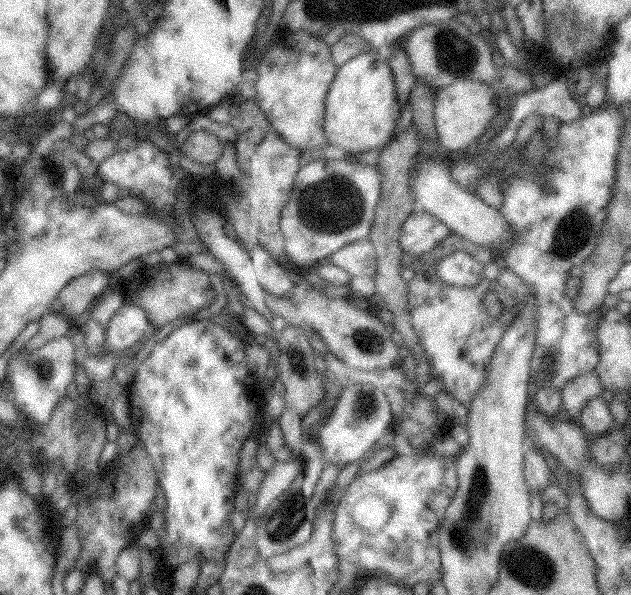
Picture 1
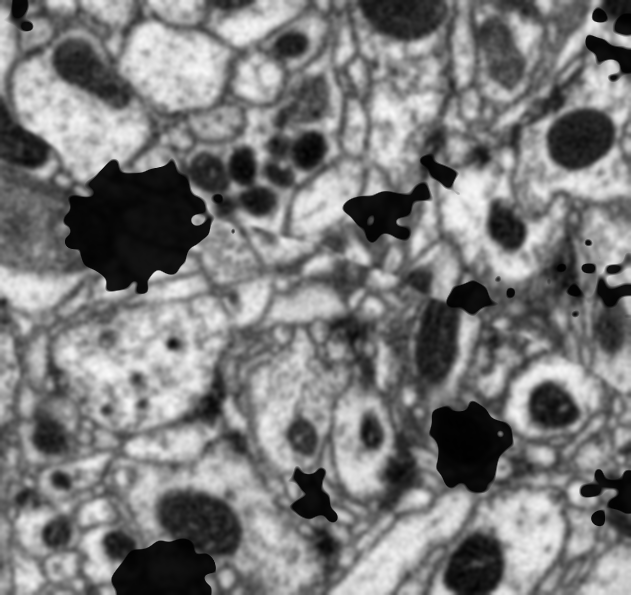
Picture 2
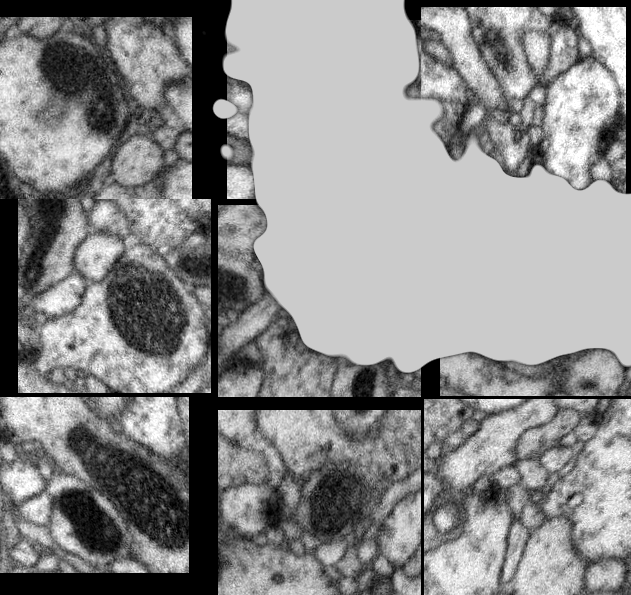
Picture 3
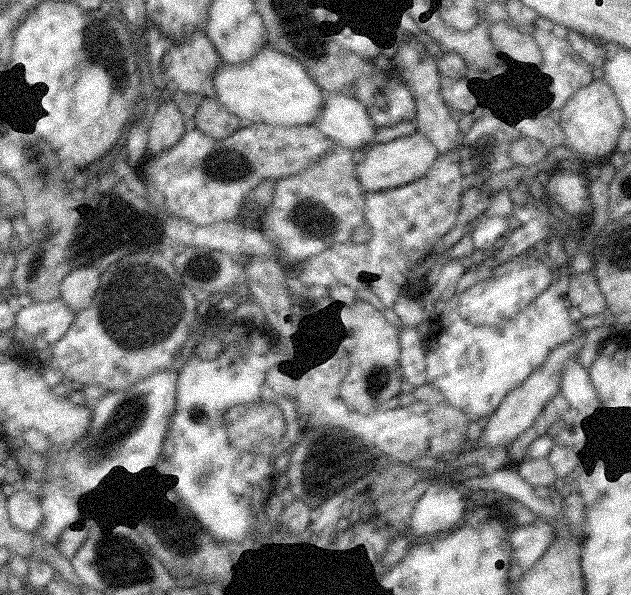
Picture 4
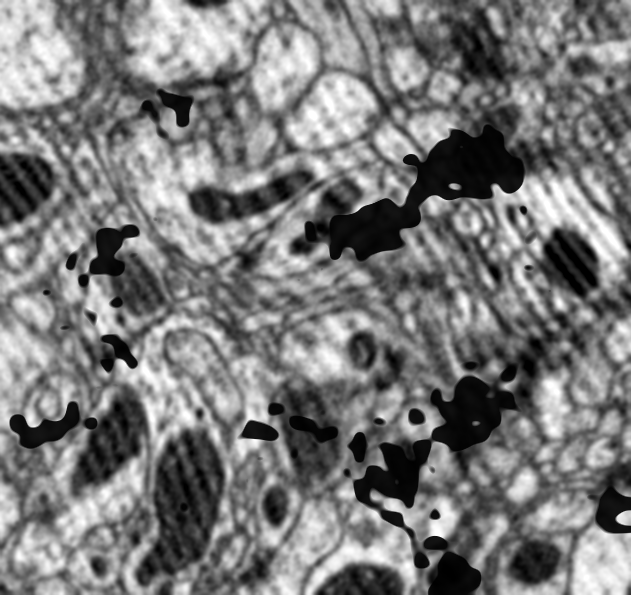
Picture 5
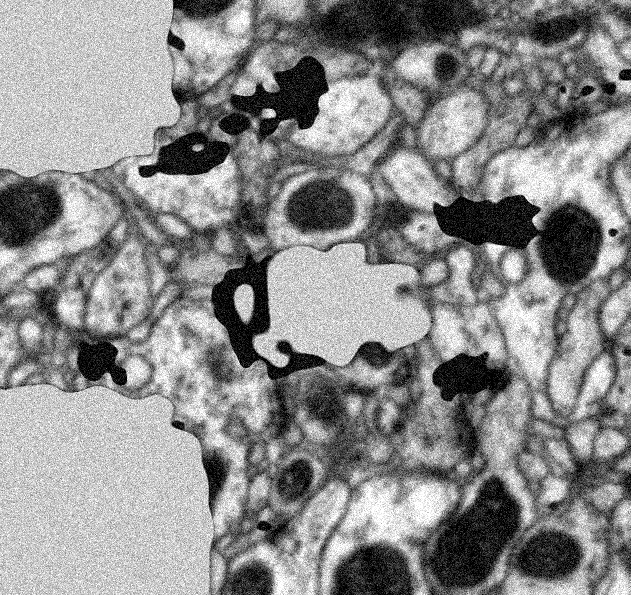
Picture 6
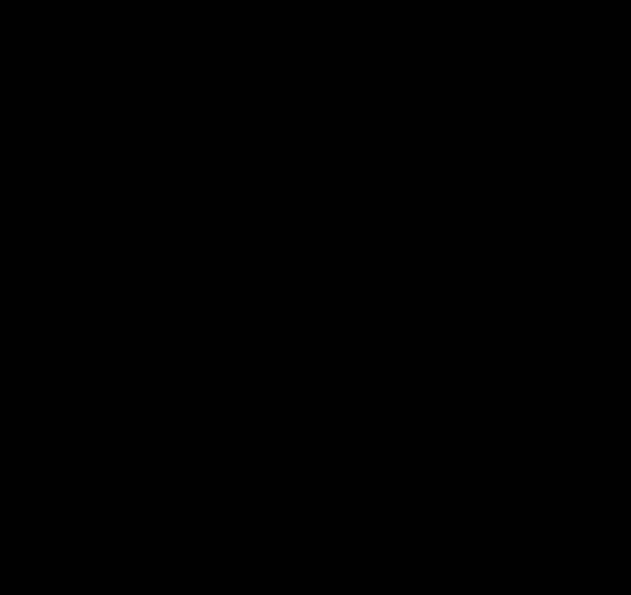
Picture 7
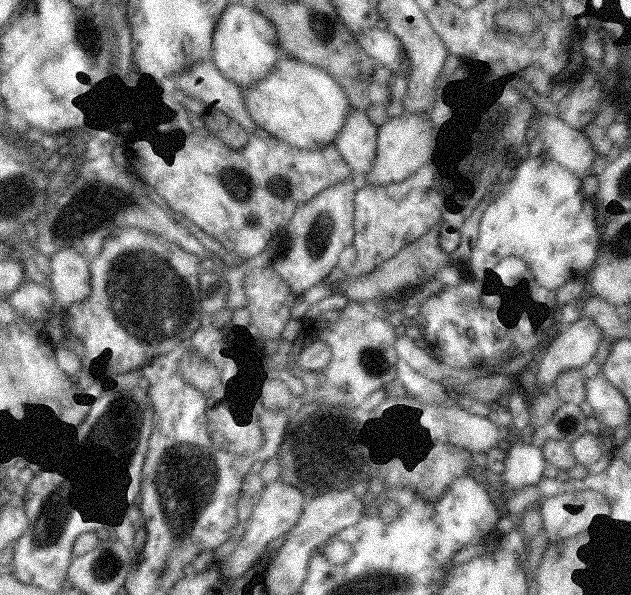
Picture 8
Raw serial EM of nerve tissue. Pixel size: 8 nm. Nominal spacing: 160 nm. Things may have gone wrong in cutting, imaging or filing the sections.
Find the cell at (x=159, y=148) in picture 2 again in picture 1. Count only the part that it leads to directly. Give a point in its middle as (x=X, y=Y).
(x=205, y=147)

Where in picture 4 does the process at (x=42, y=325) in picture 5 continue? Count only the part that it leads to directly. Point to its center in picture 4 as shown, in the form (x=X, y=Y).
(x=47, y=320)

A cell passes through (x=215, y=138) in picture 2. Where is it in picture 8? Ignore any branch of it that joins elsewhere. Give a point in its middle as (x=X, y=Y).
(x=231, y=133)

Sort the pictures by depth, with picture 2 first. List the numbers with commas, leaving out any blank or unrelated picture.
2, 3, 4, 8, 5, 6, 1

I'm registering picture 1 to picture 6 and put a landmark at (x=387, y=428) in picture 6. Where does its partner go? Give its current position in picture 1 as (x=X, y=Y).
(x=380, y=416)

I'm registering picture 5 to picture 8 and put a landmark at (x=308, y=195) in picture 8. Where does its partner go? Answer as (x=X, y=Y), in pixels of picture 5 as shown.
(x=302, y=192)

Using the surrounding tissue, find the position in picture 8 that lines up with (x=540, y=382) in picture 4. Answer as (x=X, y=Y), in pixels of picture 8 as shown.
(x=545, y=377)

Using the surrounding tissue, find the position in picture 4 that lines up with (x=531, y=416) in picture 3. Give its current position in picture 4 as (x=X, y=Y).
(x=523, y=413)

